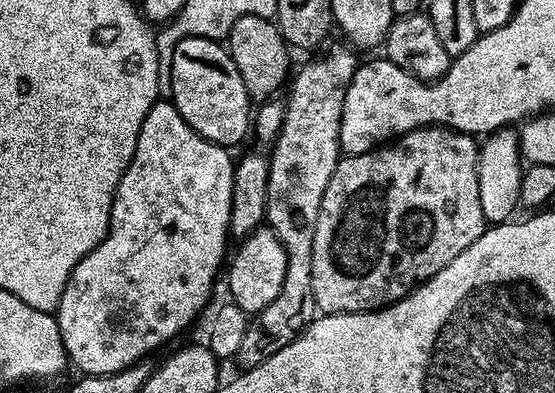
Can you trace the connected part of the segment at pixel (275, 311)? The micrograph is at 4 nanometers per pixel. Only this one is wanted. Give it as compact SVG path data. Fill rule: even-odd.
M339 42L333 48L325 47L313 58L309 64L304 64L295 69L287 89L286 103L284 106L284 125L270 148L268 161L268 193L266 194L267 227L282 242L286 250L286 278L282 278L282 290L278 290L274 302L266 306L266 310L255 313L248 321L248 329L242 338L241 344L234 357L237 369L253 368L270 354L278 354L282 346L290 346L294 338L316 319L318 309L314 302L314 230L318 226L318 214L322 210L322 194L326 194L326 186L330 186L330 174L334 174L336 164L342 158L340 147L340 127L342 126L342 110L346 90L354 78L358 67L357 53L347 43Z

